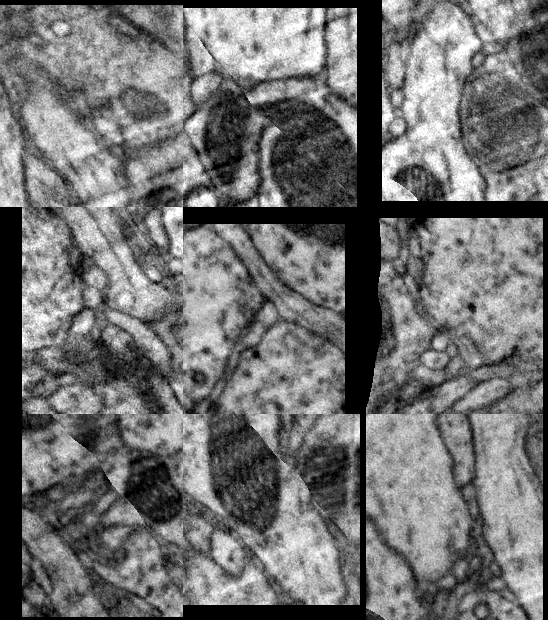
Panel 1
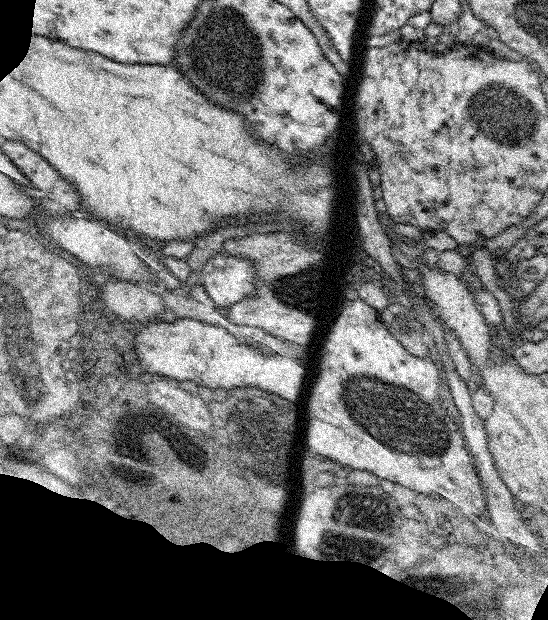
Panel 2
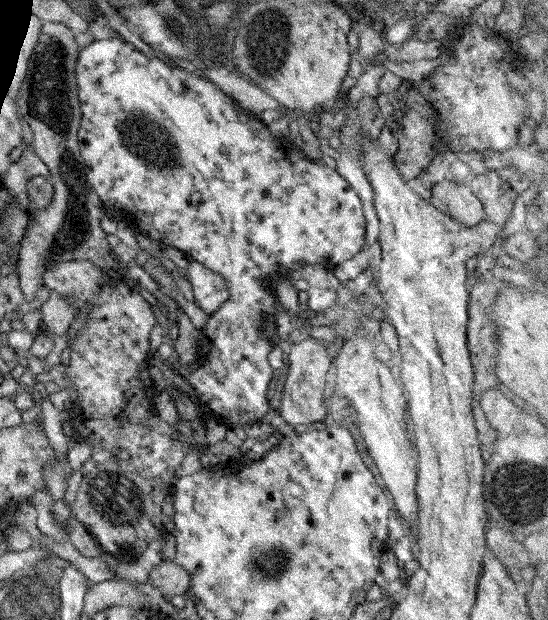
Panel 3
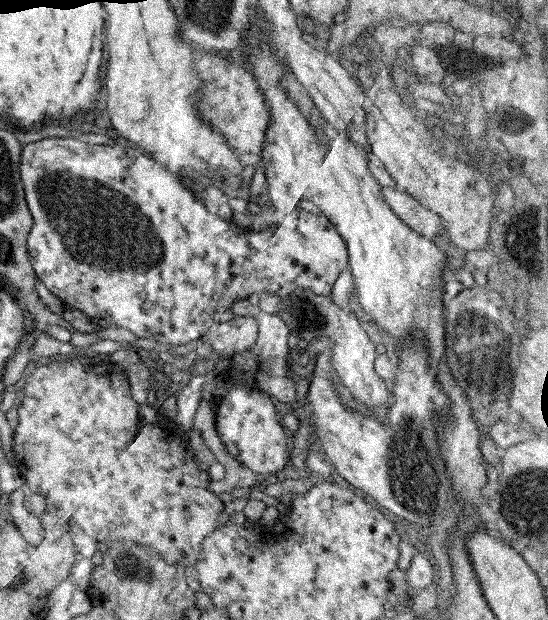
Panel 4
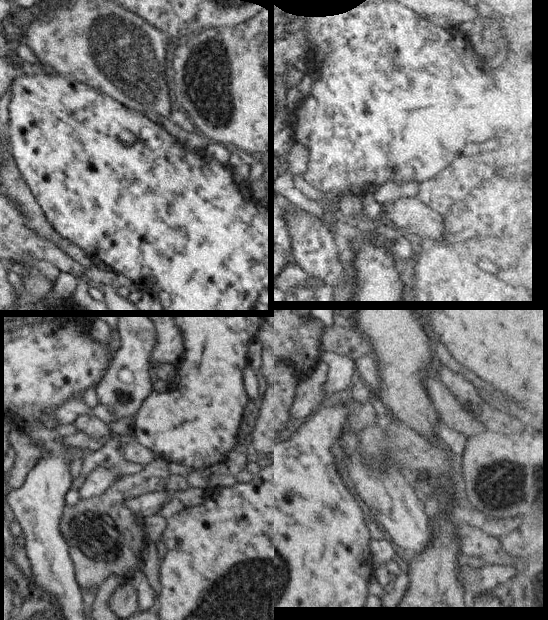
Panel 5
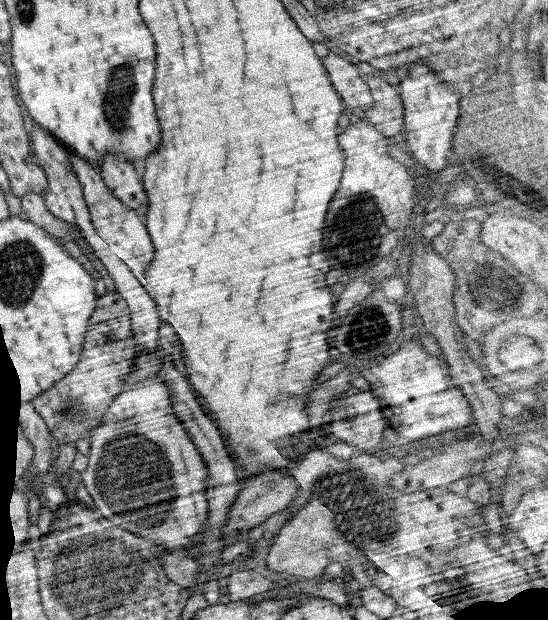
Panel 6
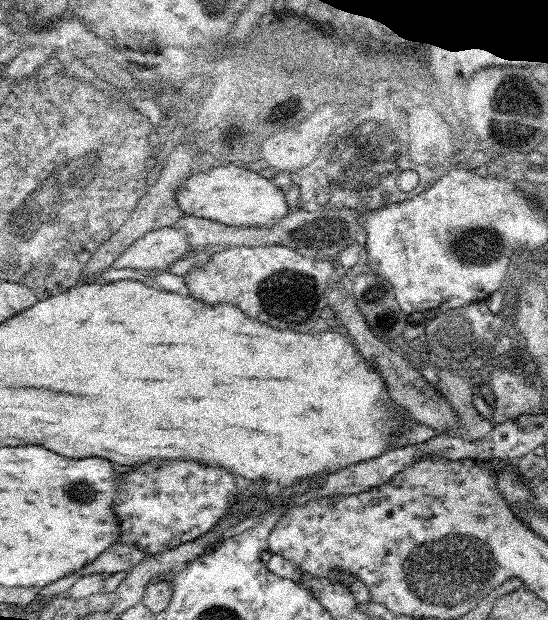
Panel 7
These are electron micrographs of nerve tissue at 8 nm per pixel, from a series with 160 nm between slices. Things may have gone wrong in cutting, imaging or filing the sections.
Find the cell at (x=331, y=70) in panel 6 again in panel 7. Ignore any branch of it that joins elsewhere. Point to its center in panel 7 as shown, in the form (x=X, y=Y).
(x=159, y=249)

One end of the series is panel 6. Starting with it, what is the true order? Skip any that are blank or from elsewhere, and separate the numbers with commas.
6, 7, 2, 1, 4, 3, 5

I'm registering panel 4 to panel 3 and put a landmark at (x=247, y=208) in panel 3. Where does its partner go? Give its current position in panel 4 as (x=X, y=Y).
(x=199, y=284)

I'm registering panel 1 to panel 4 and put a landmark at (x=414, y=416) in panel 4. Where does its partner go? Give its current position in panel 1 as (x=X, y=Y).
(x=419, y=182)

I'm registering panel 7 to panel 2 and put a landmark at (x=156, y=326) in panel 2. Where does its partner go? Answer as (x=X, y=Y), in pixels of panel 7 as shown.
(x=219, y=212)

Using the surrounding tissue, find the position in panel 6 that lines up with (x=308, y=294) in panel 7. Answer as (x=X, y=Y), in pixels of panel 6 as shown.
(x=351, y=264)

